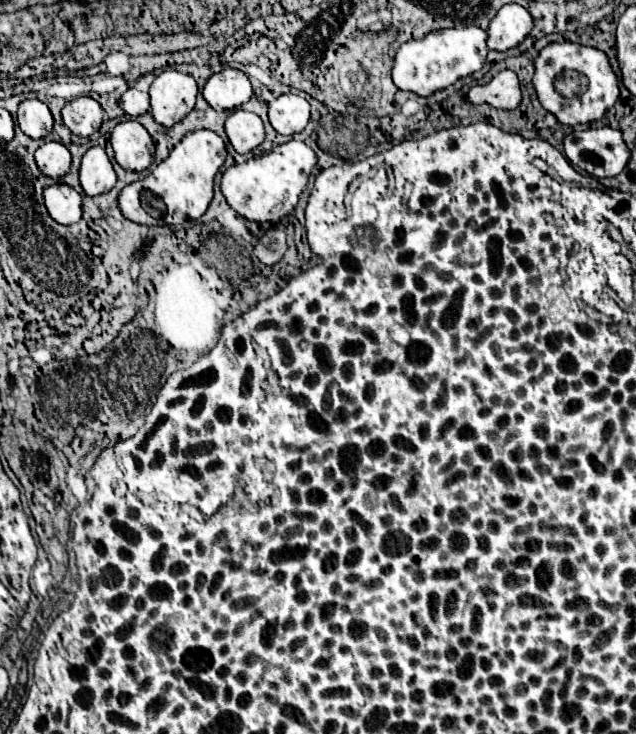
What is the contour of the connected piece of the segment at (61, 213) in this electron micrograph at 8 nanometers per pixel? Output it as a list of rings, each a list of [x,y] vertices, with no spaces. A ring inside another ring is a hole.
[[[54,183],[42,193],[48,215],[60,225],[78,223],[82,217],[80,195],[66,183]]]

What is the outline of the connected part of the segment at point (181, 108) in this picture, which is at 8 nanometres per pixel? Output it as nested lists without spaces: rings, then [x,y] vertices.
[[[166,69],[150,85],[150,113],[156,123],[172,127],[182,121],[196,103],[196,81],[180,71]]]

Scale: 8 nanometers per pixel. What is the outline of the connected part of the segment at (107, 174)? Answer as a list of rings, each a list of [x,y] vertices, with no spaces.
[[[90,147],[80,163],[80,185],[86,195],[96,197],[114,187],[116,173],[102,147]]]

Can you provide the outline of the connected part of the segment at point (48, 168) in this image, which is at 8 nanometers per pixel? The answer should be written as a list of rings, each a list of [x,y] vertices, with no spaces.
[[[46,141],[44,145],[36,149],[34,157],[36,157],[38,169],[52,179],[66,175],[70,169],[70,161],[72,161],[70,151],[58,141]]]

